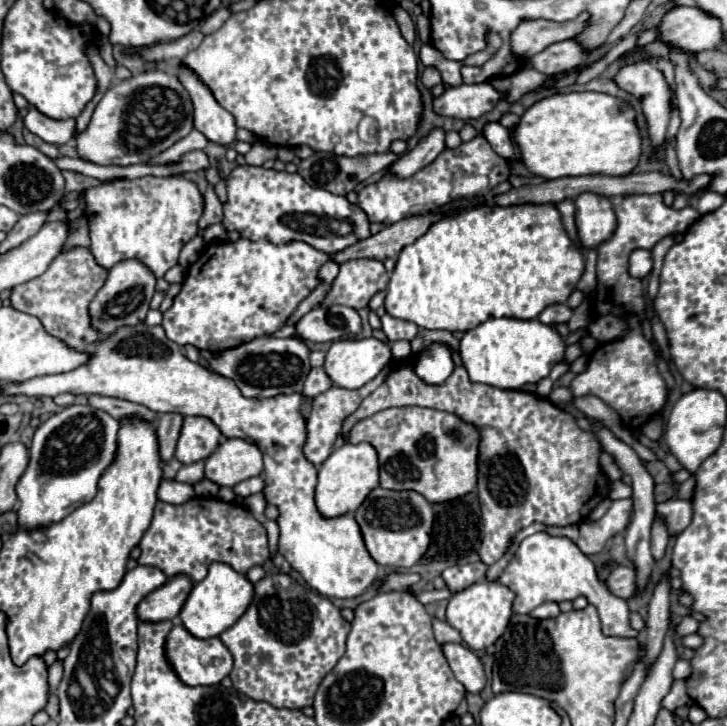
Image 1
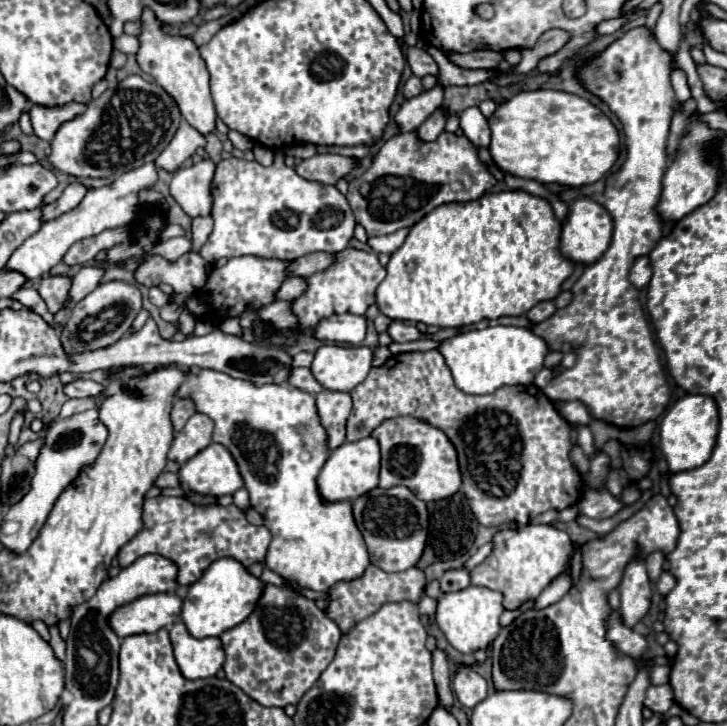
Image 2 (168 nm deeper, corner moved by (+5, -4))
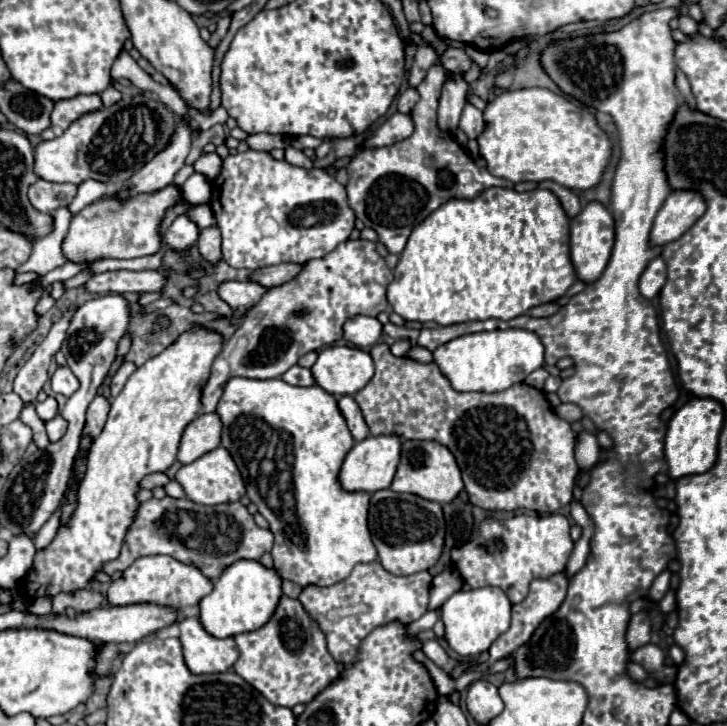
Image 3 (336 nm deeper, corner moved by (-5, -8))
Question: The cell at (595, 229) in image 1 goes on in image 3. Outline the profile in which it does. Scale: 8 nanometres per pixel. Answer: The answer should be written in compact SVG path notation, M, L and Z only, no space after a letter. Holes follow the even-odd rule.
M590 202L576 218L572 218L572 236L570 236L570 256L576 268L576 274L584 282L594 282L604 272L610 252L614 246L614 218L608 208L600 202Z

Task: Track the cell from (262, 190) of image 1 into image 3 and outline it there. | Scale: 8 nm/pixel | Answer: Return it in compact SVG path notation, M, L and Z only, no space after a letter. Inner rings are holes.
M256 150L230 154L224 160L222 172L212 184L210 208L222 232L222 258L232 268L248 270L266 268L280 262L304 264L306 260L322 258L324 254L332 252L338 244L350 240L356 222L356 214L348 206L346 188L340 182L336 182L334 176L328 176L320 168L304 170L284 160L278 162L268 152Z

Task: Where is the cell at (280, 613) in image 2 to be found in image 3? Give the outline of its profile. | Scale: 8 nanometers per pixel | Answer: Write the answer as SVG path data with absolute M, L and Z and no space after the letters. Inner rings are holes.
M288 596L280 598L276 612L262 628L238 634L234 640L240 650L234 672L276 706L292 708L296 704L310 704L340 672L338 662L326 648L320 624L304 610L300 600Z

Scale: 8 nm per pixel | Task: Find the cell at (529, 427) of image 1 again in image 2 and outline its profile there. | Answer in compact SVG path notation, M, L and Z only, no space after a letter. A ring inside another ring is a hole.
M438 350L410 352L390 356L382 366L372 366L368 378L350 390L352 414L348 418L348 442L370 436L382 420L396 416L414 416L436 428L440 428L458 452L458 464L462 474L462 492L466 494L468 506L476 520L484 526L500 526L506 522L516 522L520 526L528 524L538 514L556 508L562 510L582 496L580 474L570 462L570 424L556 412L552 402L544 392L530 386L504 386L492 394L472 396L456 388L450 368Z

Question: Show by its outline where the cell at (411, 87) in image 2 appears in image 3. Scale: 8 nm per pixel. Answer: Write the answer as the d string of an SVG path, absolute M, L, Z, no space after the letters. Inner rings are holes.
M408 88L408 90L406 90L404 94L400 94L400 98L398 98L398 110L400 110L400 112L410 112L416 102L418 102L418 90L416 90L416 88Z

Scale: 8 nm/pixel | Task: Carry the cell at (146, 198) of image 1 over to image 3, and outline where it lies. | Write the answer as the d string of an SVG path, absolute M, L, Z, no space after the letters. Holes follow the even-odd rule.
M68 308L62 318L50 328L44 342L38 346L38 350L32 354L32 358L24 364L24 368L18 372L14 380L14 392L24 400L24 404L36 404L36 396L42 390L44 382L48 380L48 366L54 358L54 354L60 350L66 330L70 326L70 320L78 308Z

